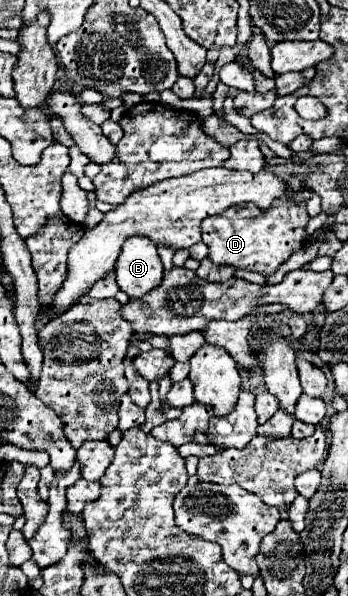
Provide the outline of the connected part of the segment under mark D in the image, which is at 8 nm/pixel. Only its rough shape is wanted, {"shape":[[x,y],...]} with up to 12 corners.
{"shape":[[302,161],[268,165],[288,193],[202,221],[216,265],[278,271],[306,241]]}

